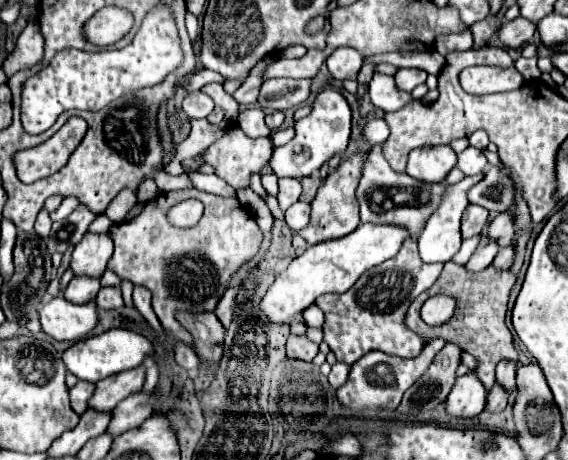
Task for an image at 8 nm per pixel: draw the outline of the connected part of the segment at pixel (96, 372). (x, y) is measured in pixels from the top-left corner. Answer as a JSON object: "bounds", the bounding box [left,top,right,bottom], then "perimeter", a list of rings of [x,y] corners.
{"bounds":[62,329,152,383],"perimeter":[[[110,329],[102,335],[88,337],[84,341],[74,343],[72,347],[68,347],[62,353],[62,361],[66,363],[68,371],[72,371],[78,379],[98,383],[100,379],[106,379],[120,371],[134,369],[136,365],[142,365],[148,355],[152,355],[152,345],[146,337],[142,337],[134,331],[126,331],[126,329]]]}

